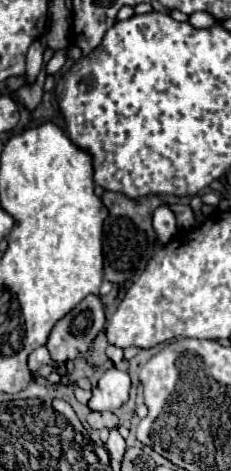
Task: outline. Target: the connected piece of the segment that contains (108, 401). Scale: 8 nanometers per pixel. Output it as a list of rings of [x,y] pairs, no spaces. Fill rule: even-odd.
[[[115,368],[107,370],[97,388],[93,388],[93,398],[89,400],[89,408],[97,412],[115,412],[129,400],[129,388],[131,388],[131,378],[127,372],[119,372]]]

